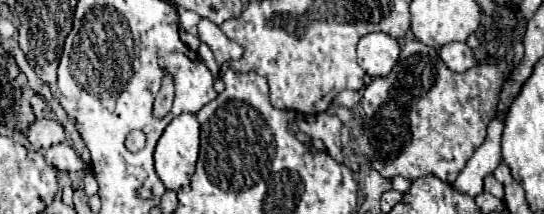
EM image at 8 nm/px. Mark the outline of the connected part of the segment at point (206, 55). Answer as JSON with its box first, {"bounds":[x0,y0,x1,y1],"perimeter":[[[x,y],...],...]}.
{"bounds":[197,44,221,76],"perimeter":[[[199,44],[197,54],[199,54],[199,58],[207,64],[207,68],[213,72],[213,76],[217,76],[217,74],[221,72],[219,66],[217,66],[217,62],[215,62],[215,58],[213,58],[213,52],[211,52],[211,48],[207,48],[207,44]]]}

